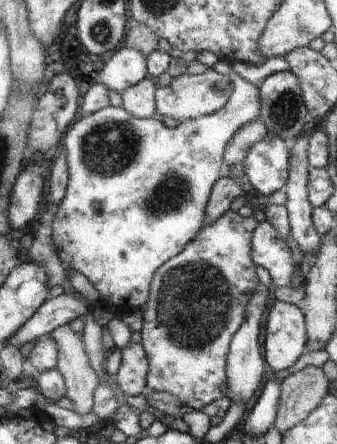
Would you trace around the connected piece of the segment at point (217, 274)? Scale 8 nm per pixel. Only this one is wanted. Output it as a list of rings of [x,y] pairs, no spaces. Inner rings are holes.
[[[227,210],[215,222],[207,224],[185,246],[185,250],[169,260],[153,278],[149,302],[144,312],[142,341],[150,363],[148,386],[157,392],[166,392],[177,397],[183,405],[195,411],[201,410],[228,393],[228,350],[231,339],[244,322],[245,304],[249,294],[259,283],[256,265],[251,262],[251,234],[258,222],[250,215],[241,218]]]

